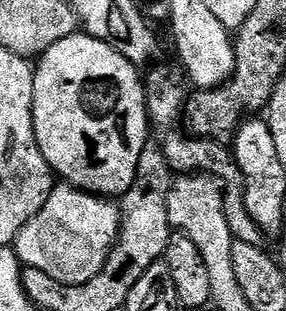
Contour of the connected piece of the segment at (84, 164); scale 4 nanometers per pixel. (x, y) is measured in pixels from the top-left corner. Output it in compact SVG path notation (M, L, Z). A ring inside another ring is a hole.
M76 34L49 46L49 50L38 57L33 71L33 130L52 173L83 192L122 198L133 186L141 150L145 150L149 142L147 93L140 69L117 54L113 46L86 34Z

